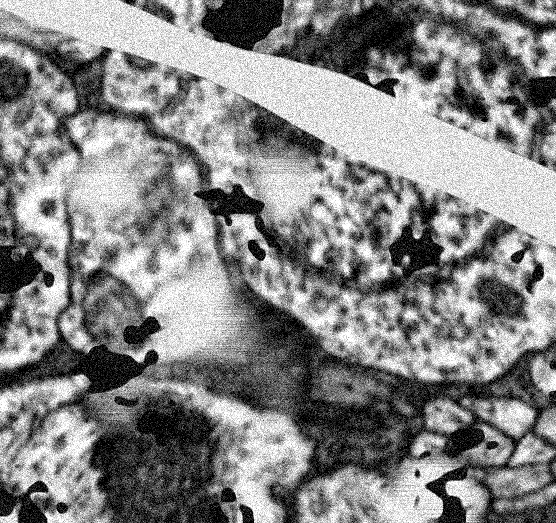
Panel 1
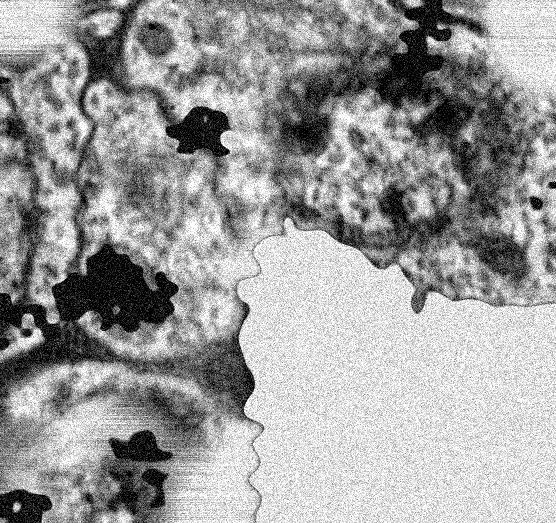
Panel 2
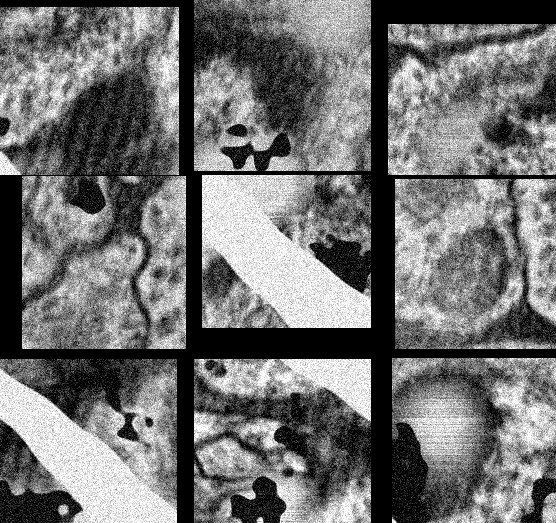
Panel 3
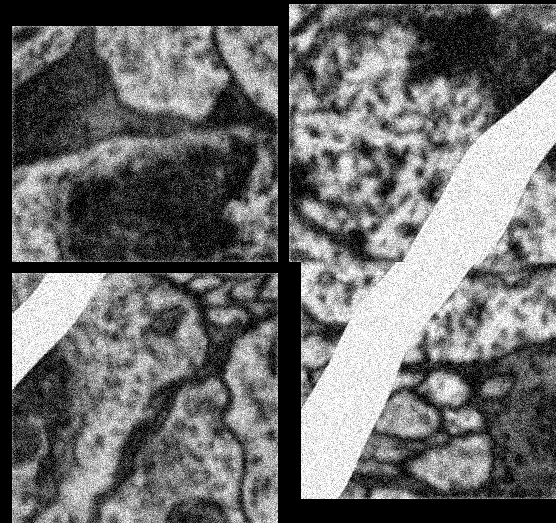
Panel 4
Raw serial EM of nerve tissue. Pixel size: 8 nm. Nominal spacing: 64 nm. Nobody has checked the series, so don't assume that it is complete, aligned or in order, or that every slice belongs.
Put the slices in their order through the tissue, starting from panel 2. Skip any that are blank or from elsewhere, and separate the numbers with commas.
2, 3, 1, 4

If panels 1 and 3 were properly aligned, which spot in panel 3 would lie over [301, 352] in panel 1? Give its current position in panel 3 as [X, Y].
[83, 134]

